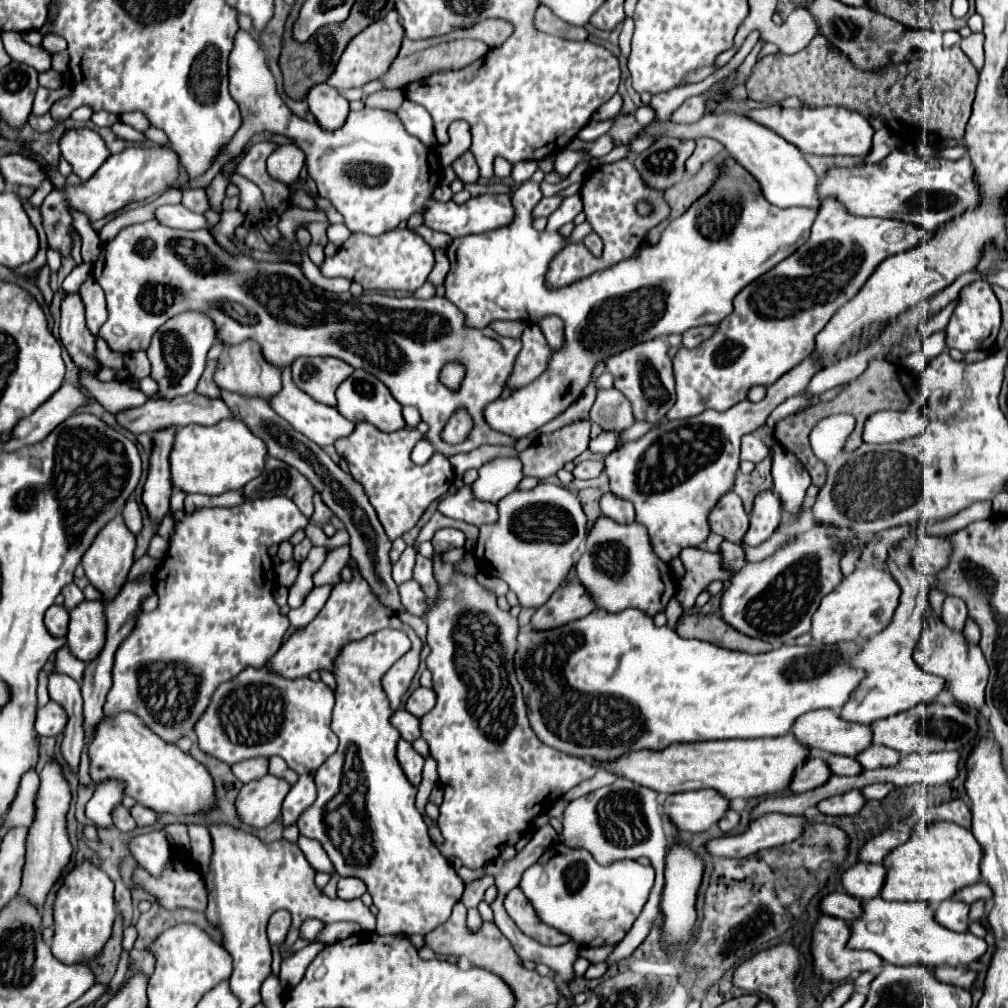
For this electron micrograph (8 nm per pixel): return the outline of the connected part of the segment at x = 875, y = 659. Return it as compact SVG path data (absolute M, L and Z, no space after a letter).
M898 544L890 546L888 550L888 570L892 572L892 576L896 578L896 582L902 588L902 596L900 596L900 606L890 622L890 626L876 634L874 638L870 638L866 642L866 646L852 658L850 666L858 668L864 672L864 680L860 682L860 686L852 692L852 698L848 698L846 706L840 708L840 718L844 718L846 722L860 722L860 724L870 724L874 720L880 718L888 718L892 714L904 712L920 702L934 702L936 694L942 692L946 688L944 680L932 674L926 674L914 660L914 648L916 642L920 638L922 628L926 626L926 618L930 616L930 602L928 602L928 592L930 592L930 584L926 580L926 576L918 574L912 568L912 556L908 550L900 548Z

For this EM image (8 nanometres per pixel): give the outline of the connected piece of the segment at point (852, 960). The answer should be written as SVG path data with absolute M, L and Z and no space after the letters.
M820 916L816 924L812 926L812 964L814 972L824 982L842 982L848 978L854 978L860 972L878 972L882 966L882 960L874 952L860 952L846 948L846 942L850 938L850 928L844 920L832 918L832 916Z

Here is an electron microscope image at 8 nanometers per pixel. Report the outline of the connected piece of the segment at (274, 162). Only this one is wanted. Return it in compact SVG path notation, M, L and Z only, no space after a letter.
M284 144L272 150L268 156L268 174L284 184L292 184L304 168L304 152L294 144Z

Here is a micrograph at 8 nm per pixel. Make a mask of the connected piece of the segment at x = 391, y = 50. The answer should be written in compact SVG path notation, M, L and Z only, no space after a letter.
M390 10L384 18L376 20L372 26L368 26L360 34L356 34L356 38L352 38L352 42L348 42L344 54L340 56L340 62L336 64L334 72L328 78L328 84L336 90L348 90L348 88L360 88L366 82L380 78L390 68L392 60L396 58L402 38L404 38L404 28L398 22L396 10Z

